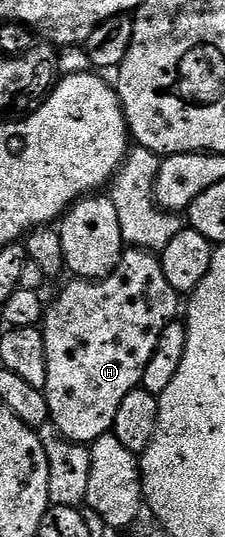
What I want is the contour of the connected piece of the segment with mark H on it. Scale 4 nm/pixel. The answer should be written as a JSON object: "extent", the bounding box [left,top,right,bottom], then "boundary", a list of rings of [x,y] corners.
{"extent":[40,248,179,446],"boundary":[[[126,248],[125,252],[121,254],[121,261],[115,267],[115,271],[111,271],[109,277],[73,279],[70,282],[70,285],[50,305],[48,302],[47,308],[43,313],[43,324],[40,326],[40,330],[47,347],[47,383],[43,392],[47,399],[50,422],[57,429],[57,432],[68,441],[88,446],[112,430],[115,423],[115,415],[119,415],[119,403],[123,403],[123,399],[127,399],[127,395],[131,390],[141,385],[143,371],[155,351],[159,335],[167,328],[169,322],[178,316],[177,301],[179,301],[179,294],[173,290],[171,283],[167,283],[167,277],[163,275],[160,256],[156,252],[142,248]]]}

